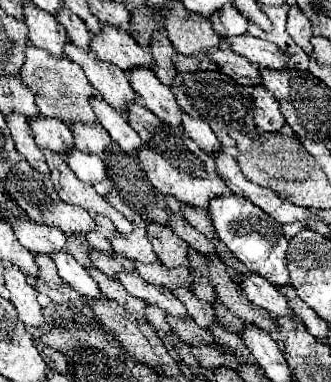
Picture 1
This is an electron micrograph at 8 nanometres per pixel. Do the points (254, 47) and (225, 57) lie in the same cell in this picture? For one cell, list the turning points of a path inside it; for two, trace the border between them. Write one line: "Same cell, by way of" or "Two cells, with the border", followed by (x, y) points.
Two cells, with the border (223, 44), (228, 44), (238, 55), (245, 56), (245, 58), (253, 62), (253, 64), (259, 65), (260, 69)

